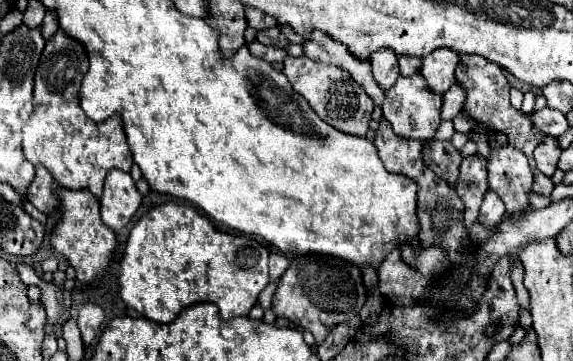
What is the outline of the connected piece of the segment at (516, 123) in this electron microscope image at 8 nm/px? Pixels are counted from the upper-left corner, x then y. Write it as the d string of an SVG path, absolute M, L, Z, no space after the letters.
M461 55L461 61L457 65L457 81L465 87L467 91L467 101L465 101L465 111L477 121L477 123L487 123L489 127L495 129L495 123L497 123L497 129L507 133L509 135L509 145L513 145L515 149L523 151L529 159L529 165L531 165L531 171L533 171L533 193L537 195L543 195L543 197L549 197L551 191L553 191L553 181L549 177L543 177L537 167L535 167L535 161L533 161L533 149L543 141L543 133L541 131L535 131L535 127L531 127L531 121L527 119L527 115L523 111L517 111L511 107L509 103L509 81L507 77L503 75L501 67L479 57L479 55Z

